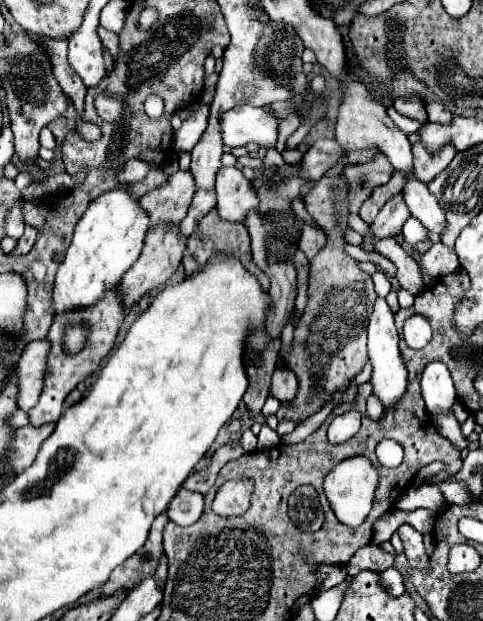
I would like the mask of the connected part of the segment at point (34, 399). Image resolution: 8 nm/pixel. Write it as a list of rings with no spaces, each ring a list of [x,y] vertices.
[[[36,339],[26,345],[20,363],[18,363],[18,397],[16,405],[24,411],[30,411],[38,403],[38,395],[42,393],[42,381],[46,373],[46,357],[48,357],[48,339]]]

